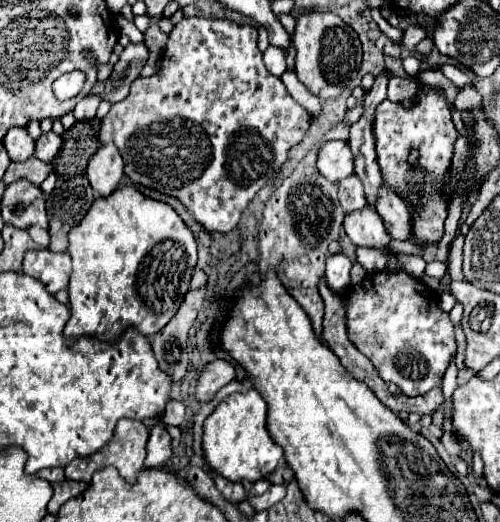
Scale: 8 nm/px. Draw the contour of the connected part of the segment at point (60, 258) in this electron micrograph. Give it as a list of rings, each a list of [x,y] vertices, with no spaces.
[[[38,249],[28,251],[24,255],[22,271],[34,279],[38,279],[52,295],[60,289],[68,287],[70,277],[70,255],[64,253],[52,253],[50,249]]]

